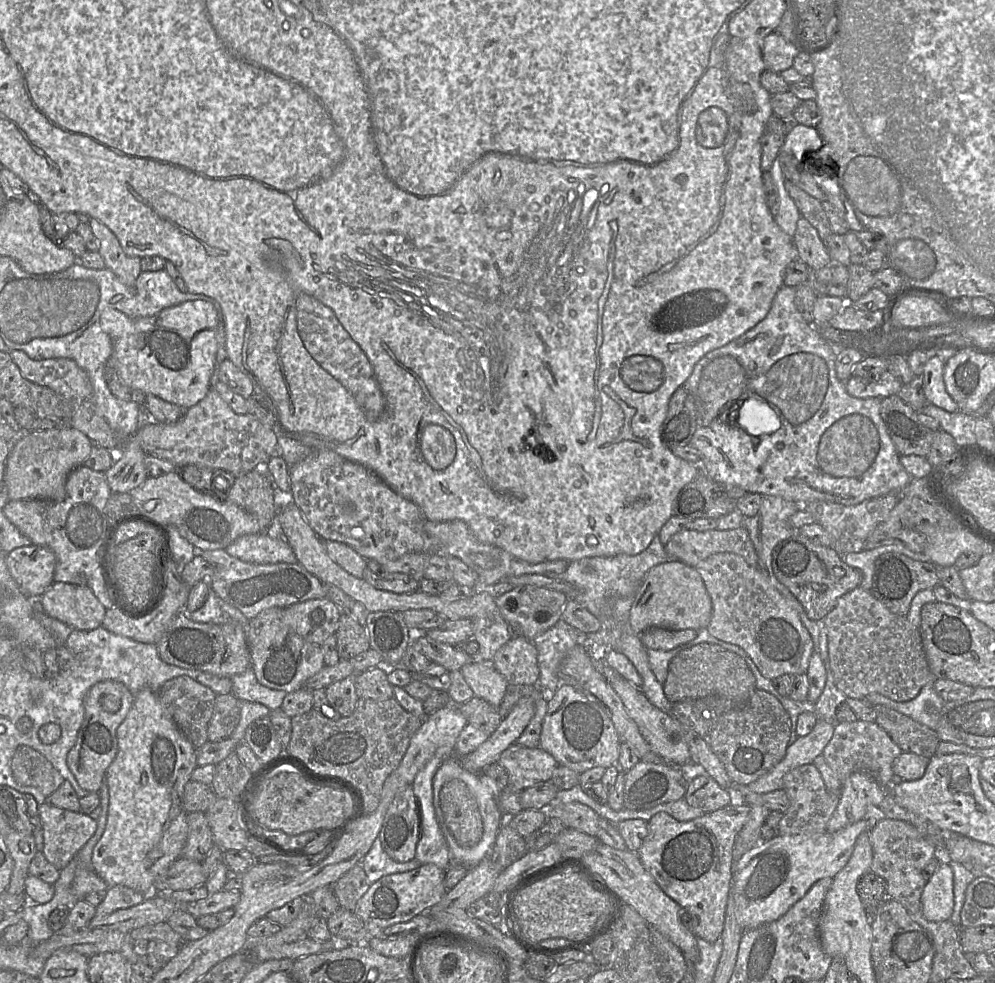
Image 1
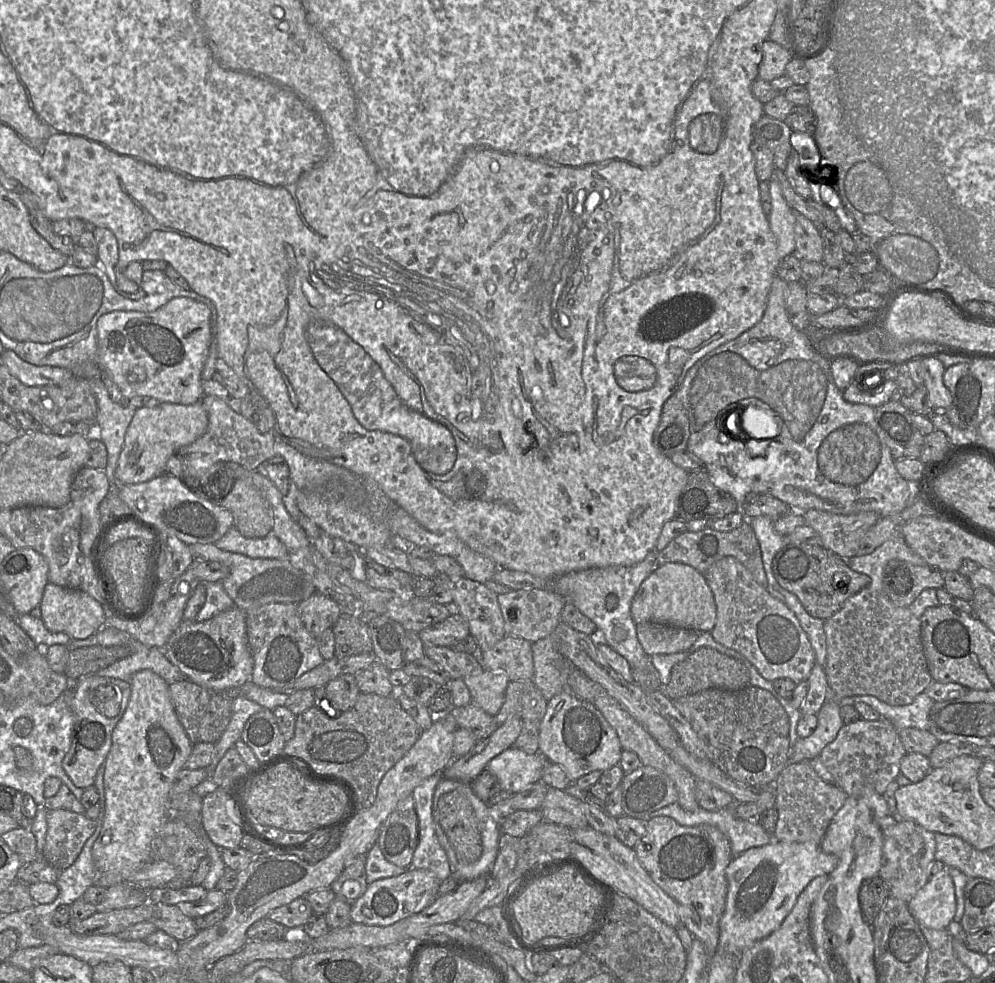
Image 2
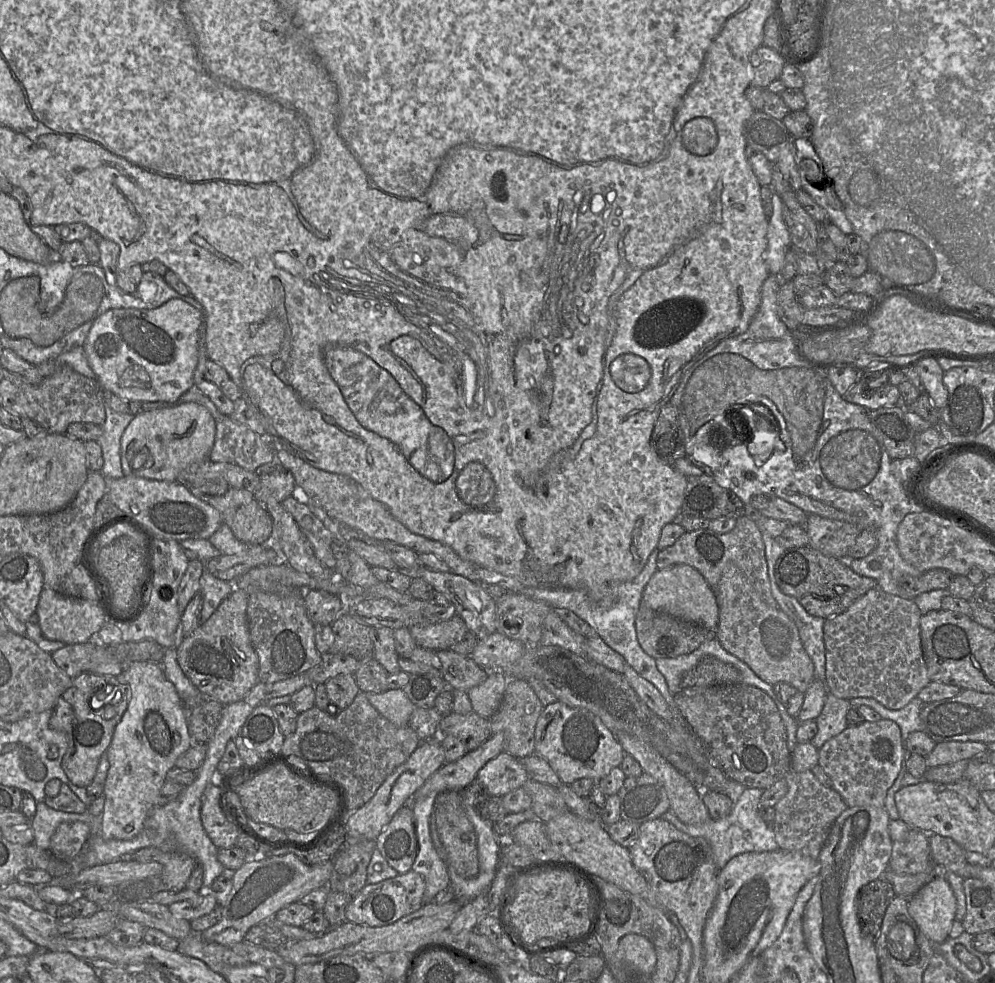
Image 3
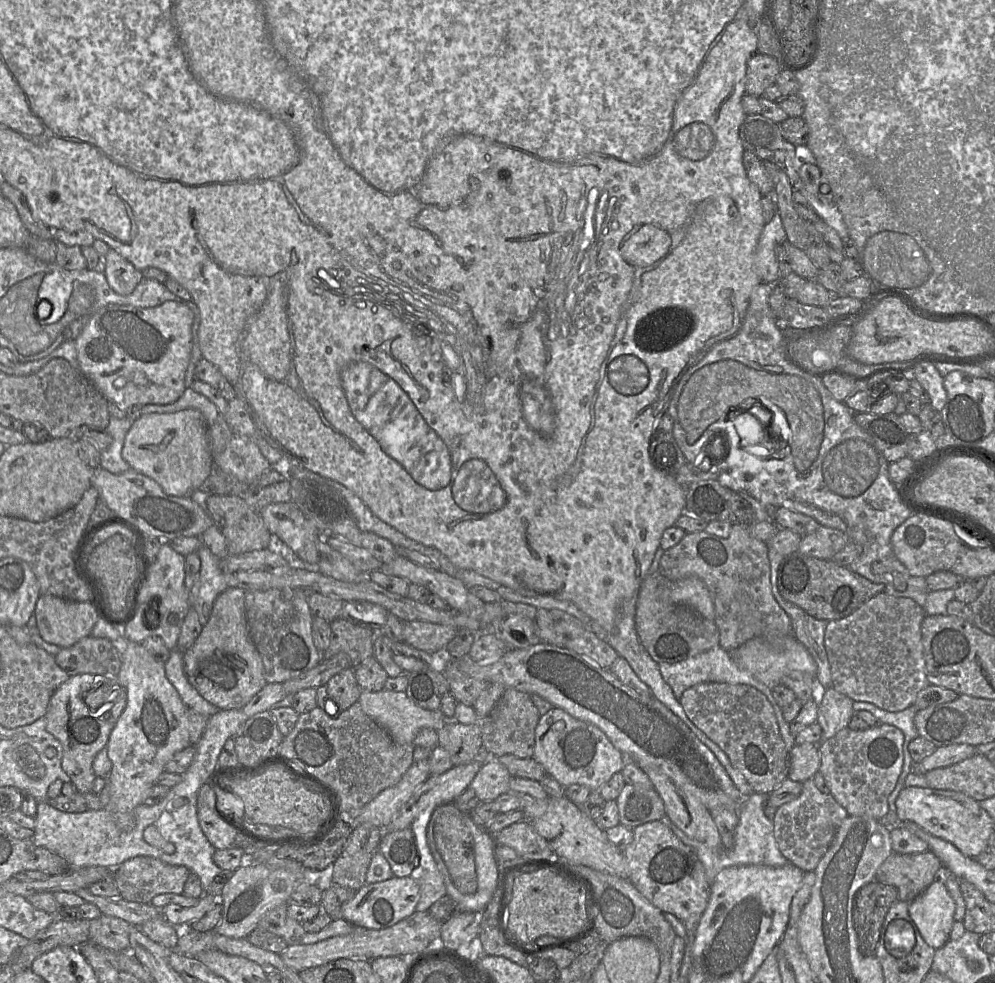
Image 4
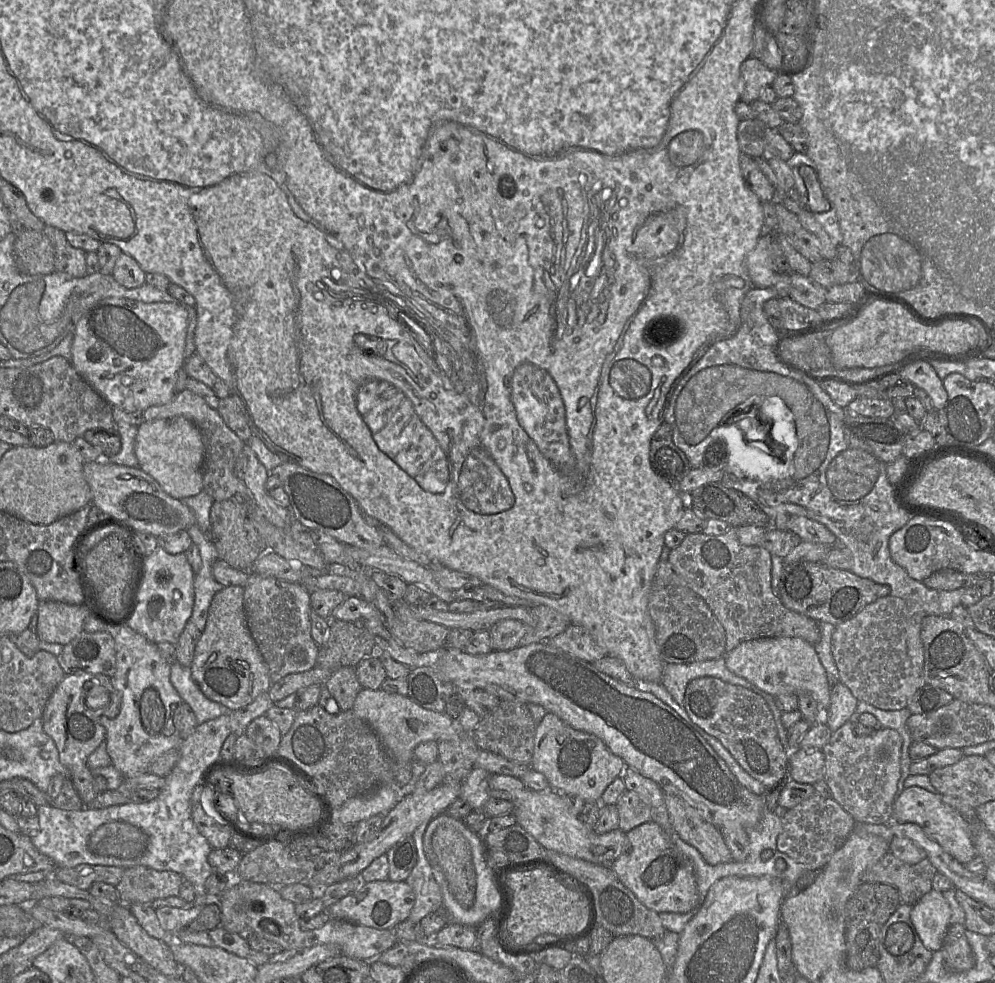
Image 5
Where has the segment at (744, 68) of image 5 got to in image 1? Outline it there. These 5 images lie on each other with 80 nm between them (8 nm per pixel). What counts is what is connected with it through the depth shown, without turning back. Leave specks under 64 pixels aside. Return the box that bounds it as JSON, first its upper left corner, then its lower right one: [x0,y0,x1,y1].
[762,32,800,73]

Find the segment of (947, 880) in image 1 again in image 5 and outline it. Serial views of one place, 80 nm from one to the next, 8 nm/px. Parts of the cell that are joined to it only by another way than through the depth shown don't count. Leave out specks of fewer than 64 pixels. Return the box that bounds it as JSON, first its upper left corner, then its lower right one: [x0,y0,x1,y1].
[910,889,951,952]

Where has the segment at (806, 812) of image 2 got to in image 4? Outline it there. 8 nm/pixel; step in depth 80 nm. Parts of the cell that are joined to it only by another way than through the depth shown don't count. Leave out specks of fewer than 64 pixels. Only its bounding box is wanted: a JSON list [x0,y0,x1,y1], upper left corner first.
[773,778,848,872]

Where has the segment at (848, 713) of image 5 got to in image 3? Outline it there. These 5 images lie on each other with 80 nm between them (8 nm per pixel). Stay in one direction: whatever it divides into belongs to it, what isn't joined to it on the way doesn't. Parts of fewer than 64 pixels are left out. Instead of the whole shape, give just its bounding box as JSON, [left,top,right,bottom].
[810,692,850,749]

